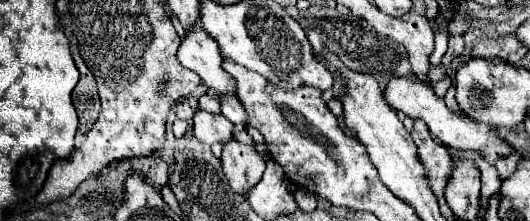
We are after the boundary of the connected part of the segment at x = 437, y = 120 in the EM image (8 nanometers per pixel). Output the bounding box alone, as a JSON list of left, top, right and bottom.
[384,76,512,164]

